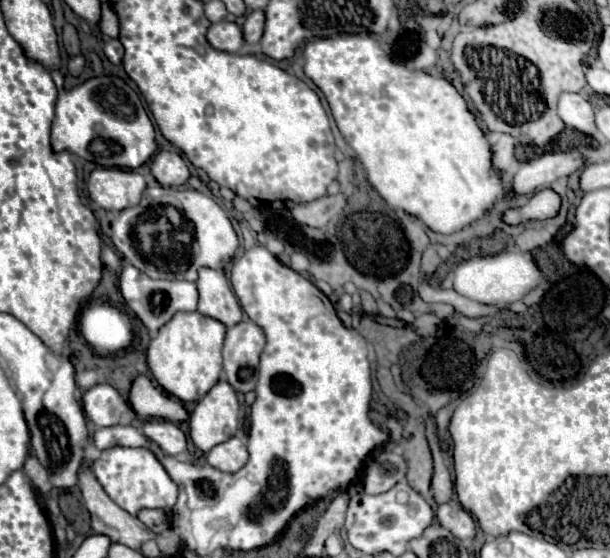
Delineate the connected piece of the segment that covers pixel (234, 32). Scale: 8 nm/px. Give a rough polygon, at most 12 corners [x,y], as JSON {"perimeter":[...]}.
{"perimeter":[[237,22],[211,24],[207,38],[211,46],[239,52],[245,46]]}

